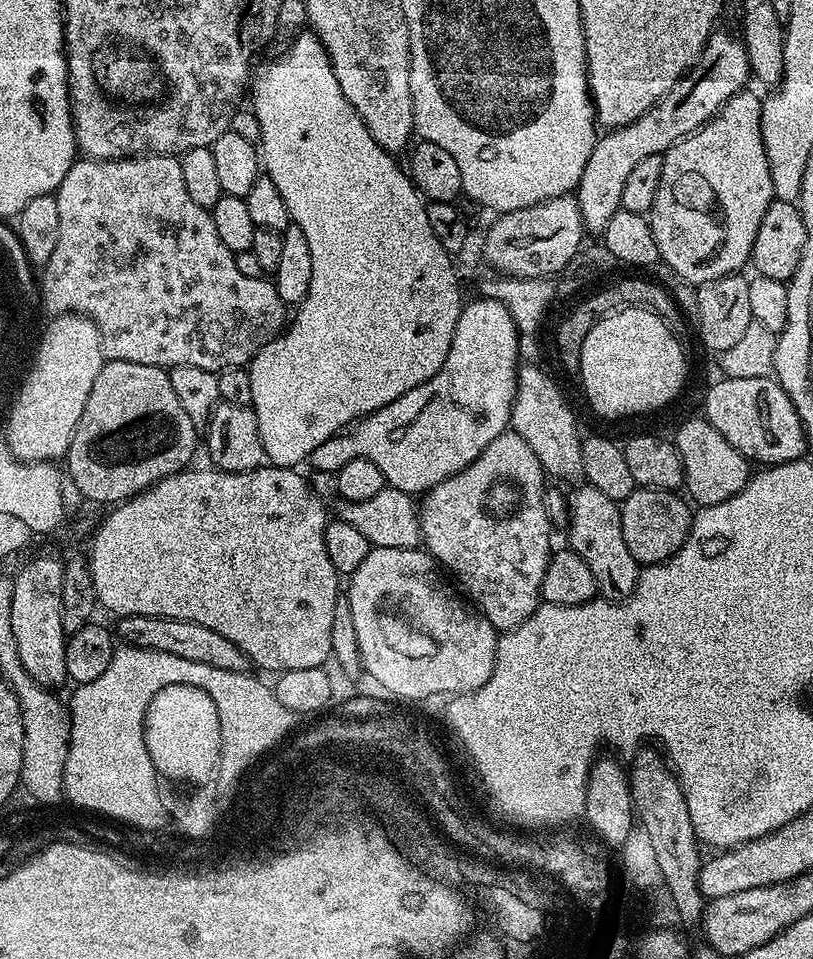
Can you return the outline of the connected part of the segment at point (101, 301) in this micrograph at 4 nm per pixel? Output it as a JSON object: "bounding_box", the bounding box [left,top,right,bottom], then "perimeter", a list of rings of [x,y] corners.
{"bounding_box":[38,154,286,374],"perimeter":[[[141,154],[128,156],[124,160],[89,160],[77,159],[71,170],[62,178],[55,193],[58,202],[58,242],[54,246],[54,254],[50,254],[50,262],[42,270],[44,281],[40,280],[38,292],[42,304],[52,314],[75,314],[92,320],[100,335],[100,345],[108,360],[122,362],[138,362],[146,366],[163,368],[174,366],[199,366],[202,370],[210,370],[217,374],[226,368],[244,368],[252,363],[252,359],[275,336],[280,335],[286,327],[284,299],[278,294],[275,283],[268,278],[246,278],[234,263],[234,254],[218,238],[218,229],[214,226],[211,211],[198,202],[190,202],[190,193],[186,191],[186,182],[182,179],[182,166],[175,156],[154,156]]]}

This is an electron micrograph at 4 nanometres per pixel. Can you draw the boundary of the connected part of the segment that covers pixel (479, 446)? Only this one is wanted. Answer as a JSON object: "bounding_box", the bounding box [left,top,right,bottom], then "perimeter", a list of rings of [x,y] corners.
{"bounding_box":[307,298,522,494],"perimeter":[[[479,298],[480,300],[472,300],[463,305],[458,318],[458,326],[454,328],[454,342],[450,342],[450,354],[446,354],[446,362],[442,362],[442,370],[438,370],[438,374],[434,374],[434,378],[430,378],[426,382],[422,382],[422,386],[414,386],[414,390],[410,390],[406,394],[402,394],[402,398],[394,398],[394,402],[390,402],[386,406],[382,406],[376,412],[370,413],[369,416],[363,417],[351,425],[347,430],[330,437],[326,442],[322,442],[322,446],[314,446],[312,453],[308,455],[307,463],[313,464],[320,472],[328,472],[335,474],[338,470],[342,470],[342,466],[346,466],[346,462],[350,462],[354,458],[366,458],[370,462],[374,462],[374,466],[378,466],[378,470],[382,470],[385,485],[389,488],[397,488],[409,494],[423,494],[437,484],[439,480],[452,473],[460,471],[464,465],[468,464],[484,447],[490,442],[494,442],[494,438],[498,438],[509,427],[512,418],[512,403],[514,402],[514,394],[516,393],[516,374],[522,364],[520,354],[520,331],[514,326],[514,318],[510,318],[510,314],[501,304],[495,300],[487,298]]]}

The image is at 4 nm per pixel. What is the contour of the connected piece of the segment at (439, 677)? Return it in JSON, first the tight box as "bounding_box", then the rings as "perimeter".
{"bounding_box":[346,547,498,700],"perimeter":[[[419,547],[372,548],[366,554],[362,566],[358,566],[358,570],[352,572],[346,584],[346,595],[350,602],[350,615],[354,618],[354,631],[358,634],[358,650],[360,651],[360,662],[363,671],[365,673],[369,672],[390,695],[397,696],[400,700],[428,700],[431,696],[438,695],[439,692],[448,692],[447,694],[467,694],[478,690],[482,686],[486,686],[486,682],[494,670],[498,630],[486,617],[480,615],[475,607],[465,603],[459,591],[456,591],[457,593],[451,592],[448,589],[447,582],[440,575],[442,575],[442,572],[436,561],[428,555],[427,551],[421,550]]]}

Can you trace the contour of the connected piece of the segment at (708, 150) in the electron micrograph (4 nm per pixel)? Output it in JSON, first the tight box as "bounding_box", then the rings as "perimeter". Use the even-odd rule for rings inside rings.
{"bounding_box":[650,90,774,286],"perimeter":[[[751,90],[739,92],[736,96],[731,96],[712,119],[701,124],[696,131],[691,132],[689,136],[685,136],[684,139],[673,144],[667,152],[663,153],[662,182],[658,182],[658,194],[654,194],[654,206],[650,213],[650,223],[652,233],[654,234],[654,242],[658,242],[661,261],[663,261],[671,271],[677,272],[688,284],[699,286],[711,280],[722,278],[723,276],[739,273],[741,269],[743,269],[740,267],[742,267],[743,264],[747,265],[749,261],[751,261],[752,247],[754,246],[754,238],[758,234],[758,226],[762,222],[766,210],[772,205],[774,199],[772,194],[772,179],[770,178],[770,166],[768,165],[766,146],[762,138],[761,118],[761,97],[756,97]]]}

